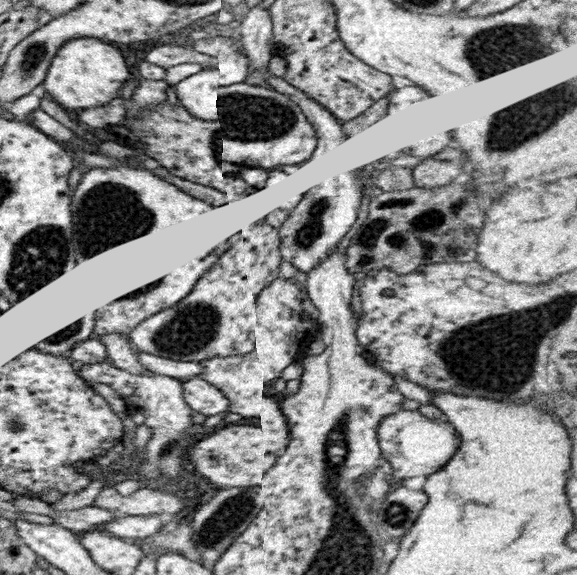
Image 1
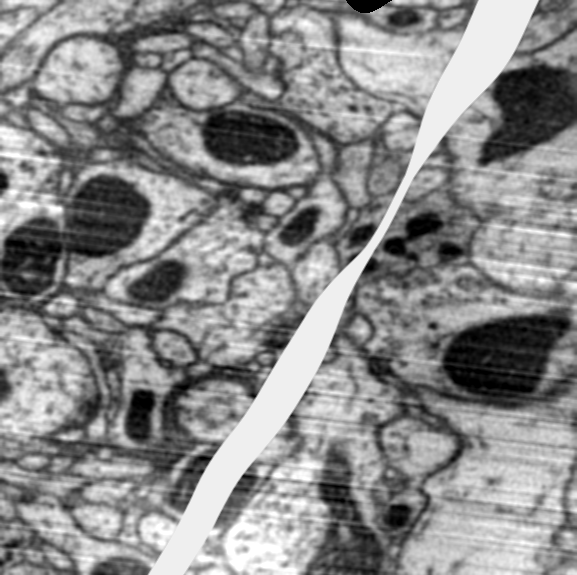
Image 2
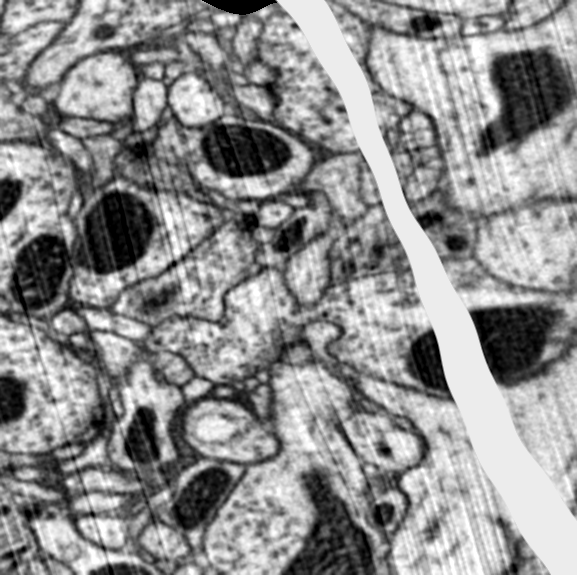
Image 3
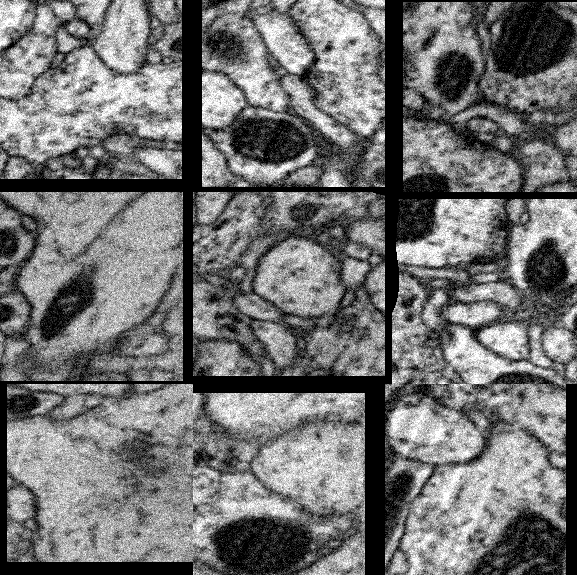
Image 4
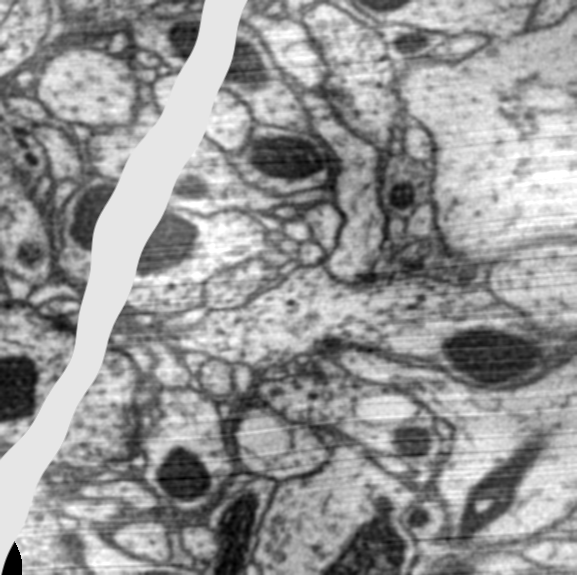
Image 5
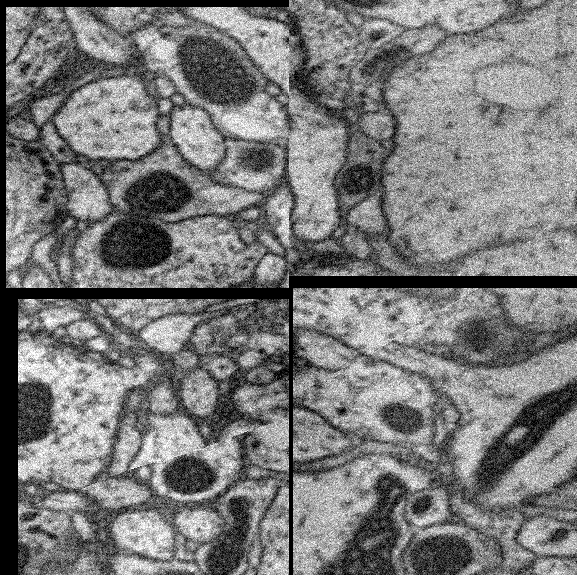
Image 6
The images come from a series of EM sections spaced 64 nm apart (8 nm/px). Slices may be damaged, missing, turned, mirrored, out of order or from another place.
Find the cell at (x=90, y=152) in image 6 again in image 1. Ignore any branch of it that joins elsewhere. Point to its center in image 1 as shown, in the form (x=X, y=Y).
(x=87, y=73)

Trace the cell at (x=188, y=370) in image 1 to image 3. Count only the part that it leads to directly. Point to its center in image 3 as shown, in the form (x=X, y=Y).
(x=95, y=318)

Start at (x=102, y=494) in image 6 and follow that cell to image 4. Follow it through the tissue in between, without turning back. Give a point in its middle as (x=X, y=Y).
(x=504, y=294)

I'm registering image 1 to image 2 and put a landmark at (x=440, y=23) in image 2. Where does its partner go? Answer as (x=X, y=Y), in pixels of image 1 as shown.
(x=453, y=5)

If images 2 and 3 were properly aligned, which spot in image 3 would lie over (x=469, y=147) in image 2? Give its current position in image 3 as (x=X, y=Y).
(x=469, y=137)

